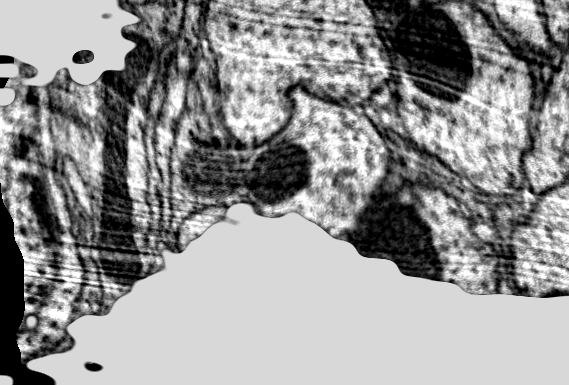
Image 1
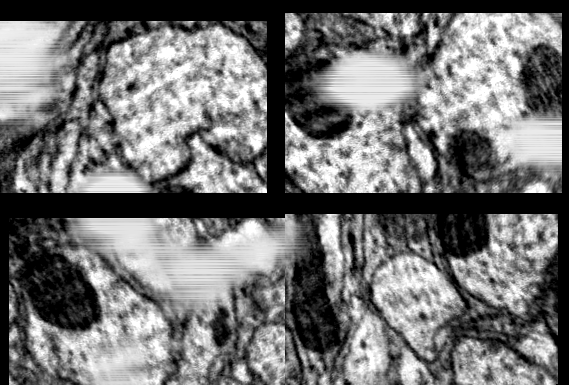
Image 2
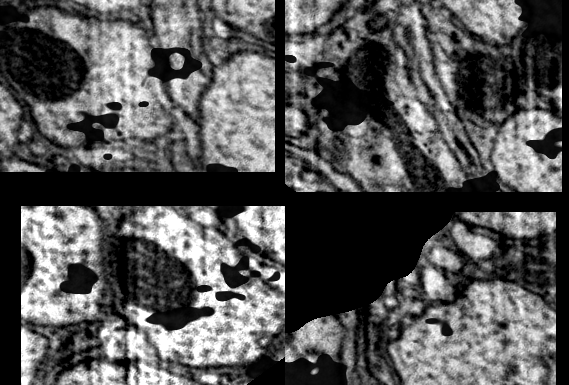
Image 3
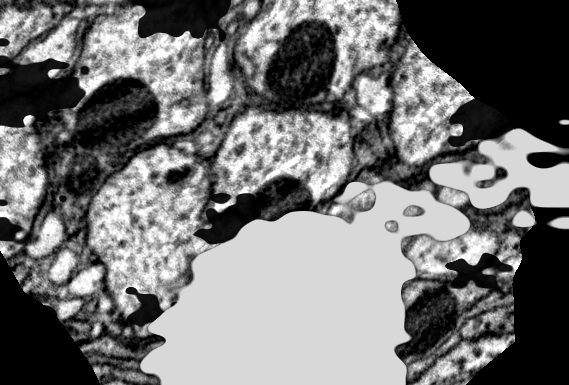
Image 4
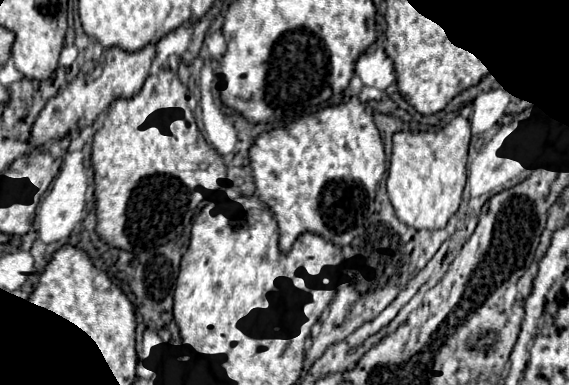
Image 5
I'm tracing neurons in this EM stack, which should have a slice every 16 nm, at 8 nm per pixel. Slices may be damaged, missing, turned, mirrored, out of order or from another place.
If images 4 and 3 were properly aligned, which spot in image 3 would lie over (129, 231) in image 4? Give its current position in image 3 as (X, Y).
(491, 322)

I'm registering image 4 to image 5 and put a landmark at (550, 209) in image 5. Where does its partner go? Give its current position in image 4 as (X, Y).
(468, 319)

